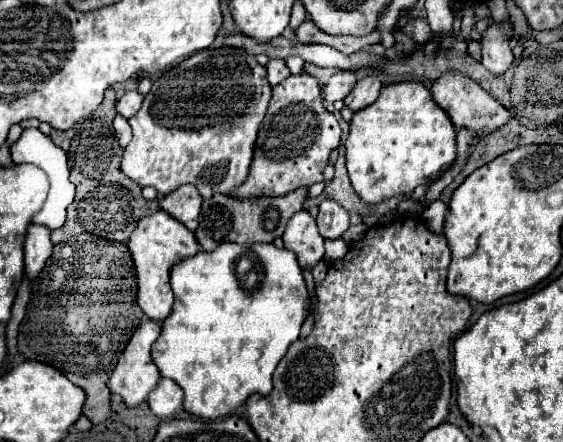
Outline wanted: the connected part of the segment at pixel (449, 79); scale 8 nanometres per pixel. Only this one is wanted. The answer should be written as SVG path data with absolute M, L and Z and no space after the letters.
M453 71L445 73L439 81L433 83L431 95L433 95L433 101L437 101L437 105L443 111L447 111L455 129L465 127L465 129L473 131L475 137L485 137L485 135L489 135L489 131L495 131L497 127L503 127L511 119L509 111L497 99L493 99L487 91L477 87L477 83L473 83L471 79L465 79L461 75L453 75Z

